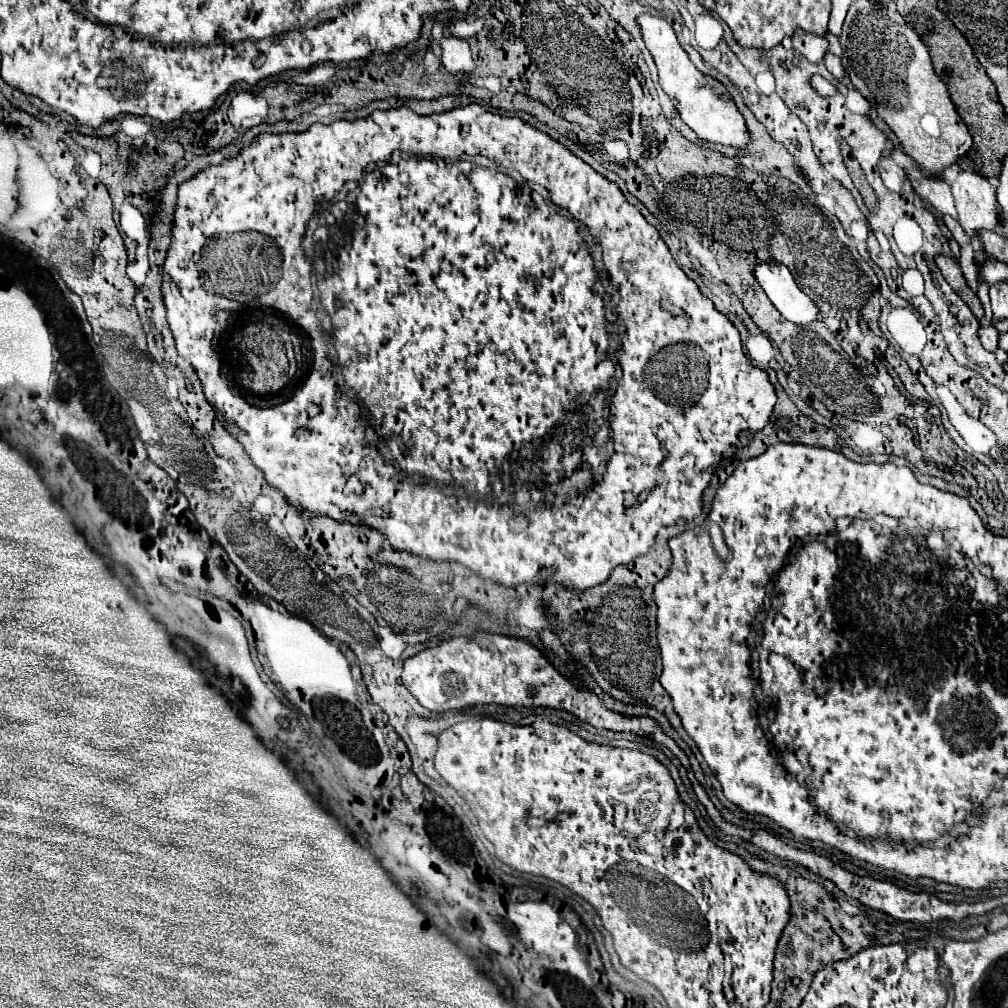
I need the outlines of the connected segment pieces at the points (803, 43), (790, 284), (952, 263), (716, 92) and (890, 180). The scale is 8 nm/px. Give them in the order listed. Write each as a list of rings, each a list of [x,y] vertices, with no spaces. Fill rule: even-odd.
[[[797,29],[797,33],[793,33],[791,39],[793,39],[793,49],[799,51],[807,61],[811,61],[811,63],[823,61],[825,53],[827,53],[827,39],[825,37]]]
[[[761,263],[755,265],[753,275],[773,307],[787,319],[797,325],[811,323],[819,317],[819,309],[813,301],[795,285],[793,275],[783,263]]]
[[[937,255],[937,257],[935,257],[935,263],[937,263],[939,271],[943,273],[945,281],[953,287],[953,291],[969,305],[969,309],[973,311],[973,315],[975,315],[977,319],[983,319],[981,301],[979,301],[977,295],[967,287],[967,283],[965,283],[965,279],[963,279],[963,273],[961,273],[961,267],[959,267],[957,259],[947,257],[947,255]]]
[[[637,15],[635,17],[639,29],[641,29],[641,37],[657,65],[657,73],[659,73],[659,85],[661,89],[669,95],[669,99],[673,101],[673,105],[679,111],[679,117],[701,137],[713,143],[721,143],[721,145],[731,145],[731,147],[741,147],[749,141],[749,133],[745,127],[745,119],[741,117],[737,105],[733,103],[731,95],[727,93],[727,89],[723,87],[723,83],[703,75],[687,57],[687,53],[681,49],[677,35],[673,31],[673,27],[661,19],[661,17],[653,17],[653,15]]]
[[[881,157],[881,161],[879,161],[879,175],[881,175],[883,183],[891,191],[901,191],[903,189],[905,171],[893,161],[893,157]]]

